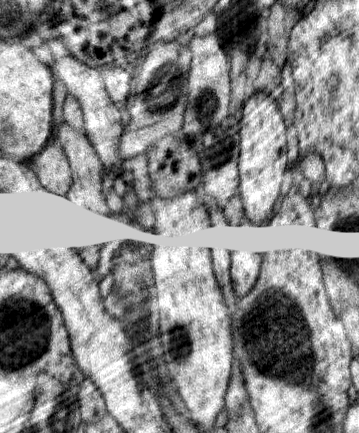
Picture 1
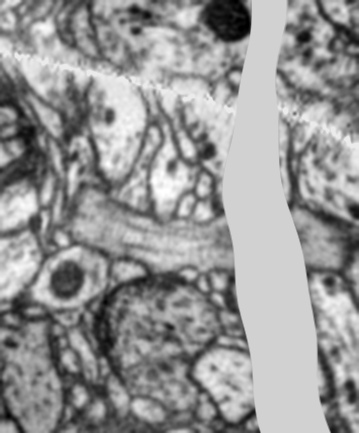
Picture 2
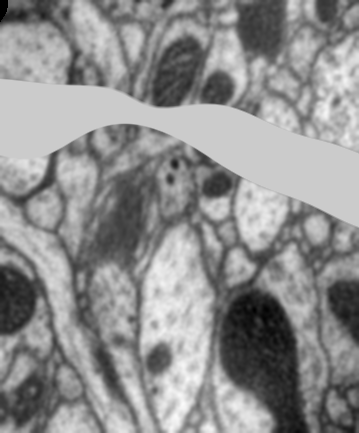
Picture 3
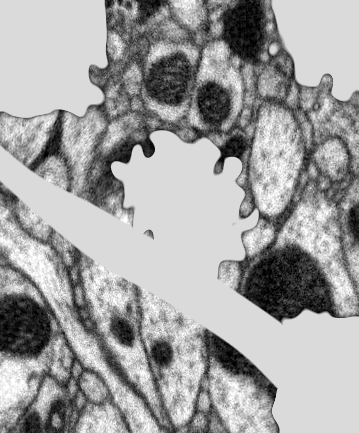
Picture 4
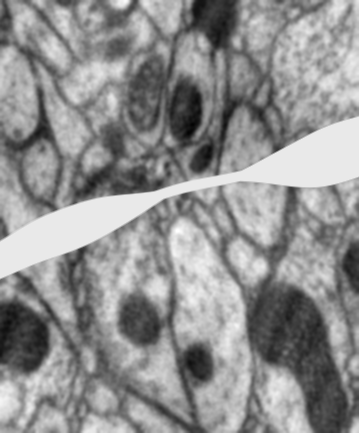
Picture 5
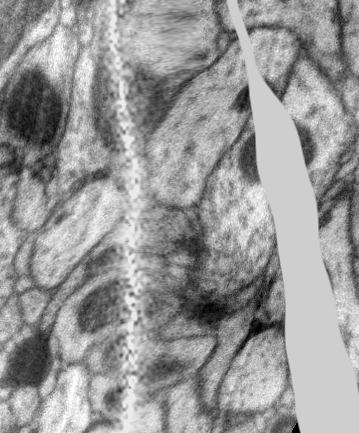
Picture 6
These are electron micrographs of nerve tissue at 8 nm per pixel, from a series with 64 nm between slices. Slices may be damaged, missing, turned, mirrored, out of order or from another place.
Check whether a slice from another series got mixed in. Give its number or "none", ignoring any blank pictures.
2

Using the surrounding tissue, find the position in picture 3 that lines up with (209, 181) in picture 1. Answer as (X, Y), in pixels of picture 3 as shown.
(205, 204)

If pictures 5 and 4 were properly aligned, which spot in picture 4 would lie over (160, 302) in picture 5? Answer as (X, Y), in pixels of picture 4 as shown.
(132, 316)

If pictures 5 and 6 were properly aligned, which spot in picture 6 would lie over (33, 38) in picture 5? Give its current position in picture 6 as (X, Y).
(195, 408)

